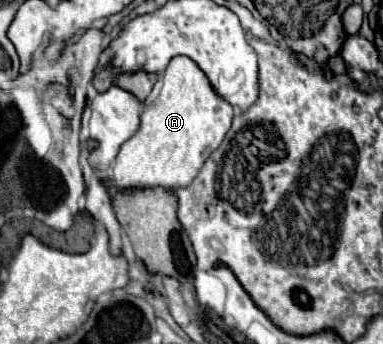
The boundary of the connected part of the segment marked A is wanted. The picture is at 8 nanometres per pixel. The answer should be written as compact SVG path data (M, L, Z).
M174 57L147 97L138 131L114 159L116 189L128 187L186 187L198 169L226 137L234 107L212 91L208 77L190 57Z

